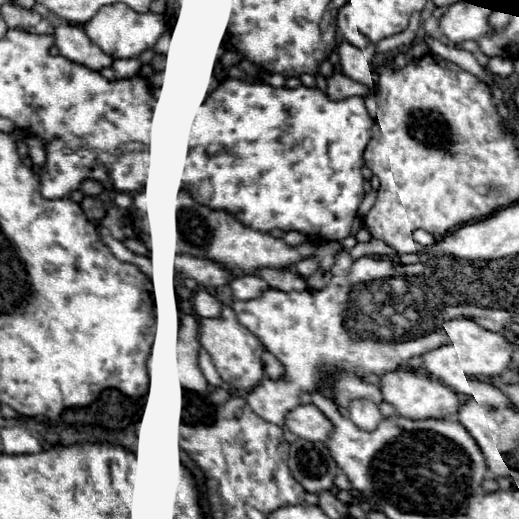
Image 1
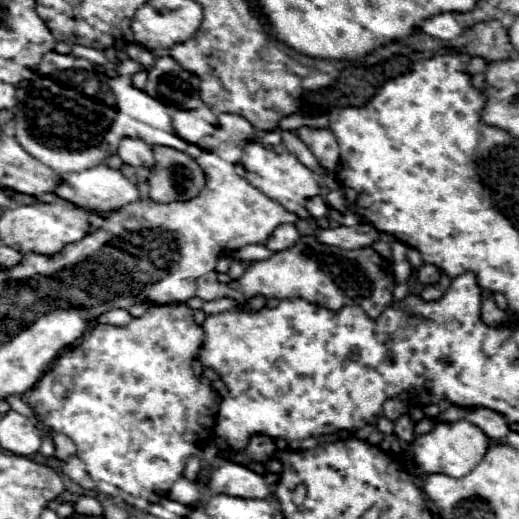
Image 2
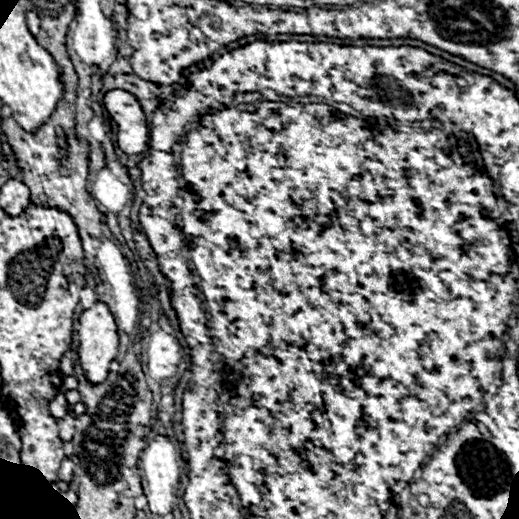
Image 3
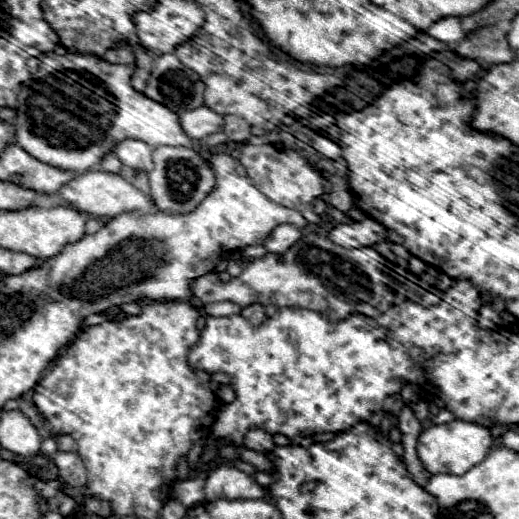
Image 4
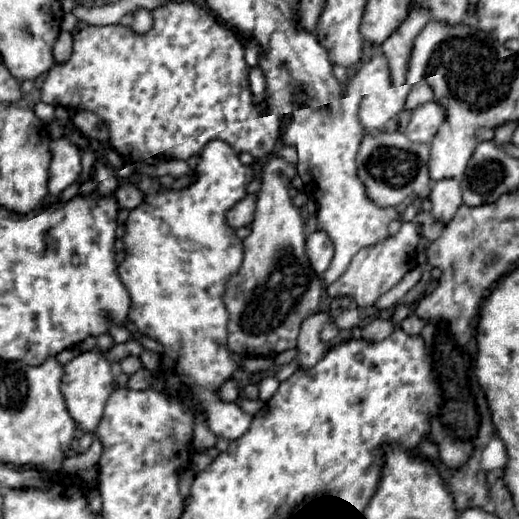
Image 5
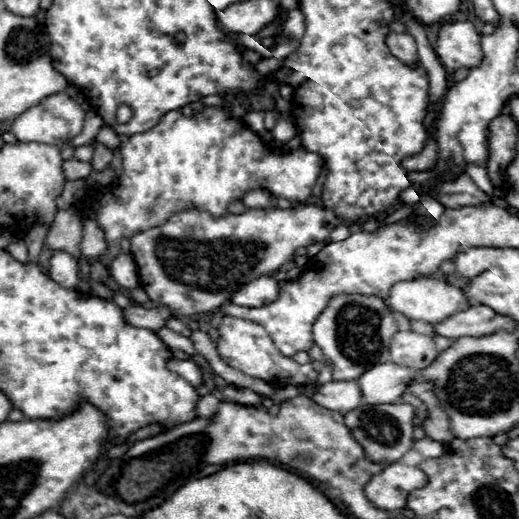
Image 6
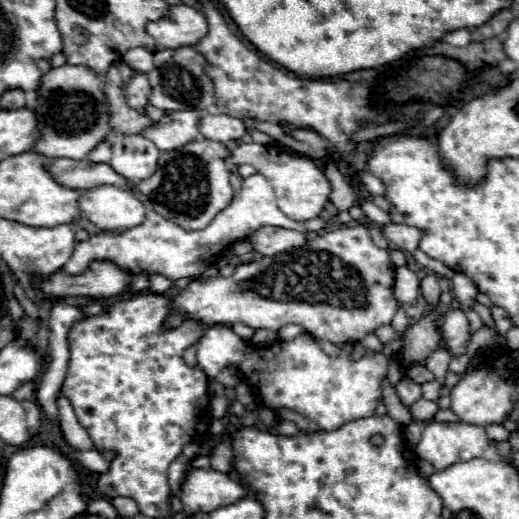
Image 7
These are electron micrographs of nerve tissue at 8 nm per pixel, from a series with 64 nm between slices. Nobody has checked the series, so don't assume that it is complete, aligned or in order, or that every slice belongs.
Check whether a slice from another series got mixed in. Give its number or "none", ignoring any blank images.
3

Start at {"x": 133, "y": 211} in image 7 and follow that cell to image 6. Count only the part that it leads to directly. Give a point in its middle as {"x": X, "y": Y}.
{"x": 430, "y": 300}

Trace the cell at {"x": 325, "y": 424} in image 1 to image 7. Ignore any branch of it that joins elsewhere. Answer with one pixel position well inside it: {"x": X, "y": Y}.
{"x": 226, "y": 128}

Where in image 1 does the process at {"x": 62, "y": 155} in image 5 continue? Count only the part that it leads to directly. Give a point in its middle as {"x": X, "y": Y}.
{"x": 357, "y": 64}

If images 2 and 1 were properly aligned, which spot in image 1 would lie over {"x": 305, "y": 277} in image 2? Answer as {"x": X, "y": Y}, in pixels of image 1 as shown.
{"x": 239, "y": 241}

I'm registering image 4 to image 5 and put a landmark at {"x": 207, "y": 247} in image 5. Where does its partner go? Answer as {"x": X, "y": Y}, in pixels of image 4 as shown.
{"x": 293, "y": 350}

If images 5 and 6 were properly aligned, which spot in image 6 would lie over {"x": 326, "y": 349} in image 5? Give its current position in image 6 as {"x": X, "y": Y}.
{"x": 165, "y": 332}

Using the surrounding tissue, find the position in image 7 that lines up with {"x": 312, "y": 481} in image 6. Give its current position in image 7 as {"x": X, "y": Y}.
{"x": 255, "y": 45}

